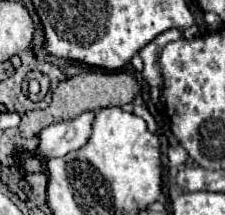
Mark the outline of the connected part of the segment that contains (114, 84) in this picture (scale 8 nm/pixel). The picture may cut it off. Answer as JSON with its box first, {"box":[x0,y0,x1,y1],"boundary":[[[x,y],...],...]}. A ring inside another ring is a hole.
{"box":[20,72,138,138],"boundary":[[[84,72],[78,76],[72,76],[66,82],[60,82],[56,90],[52,90],[52,100],[44,110],[32,110],[22,116],[20,122],[20,134],[22,138],[34,138],[38,132],[54,122],[64,122],[64,120],[74,120],[82,112],[96,112],[100,108],[108,106],[124,106],[134,102],[138,94],[138,82],[132,74],[128,72]]]}

